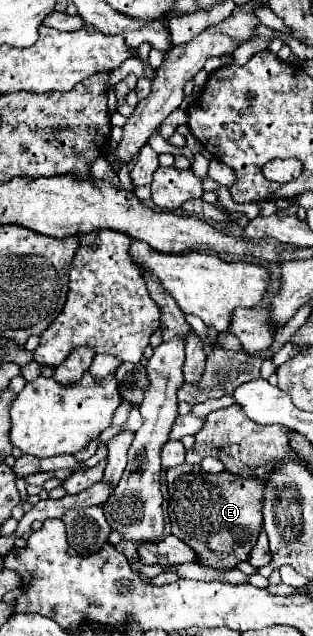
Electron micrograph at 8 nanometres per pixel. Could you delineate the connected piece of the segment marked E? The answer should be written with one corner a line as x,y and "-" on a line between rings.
182,463
166,471
166,485
170,493
168,517
172,535
192,547
200,565
230,571
250,557
262,531
264,481
254,477
244,479
228,471
210,475
200,471
198,465

